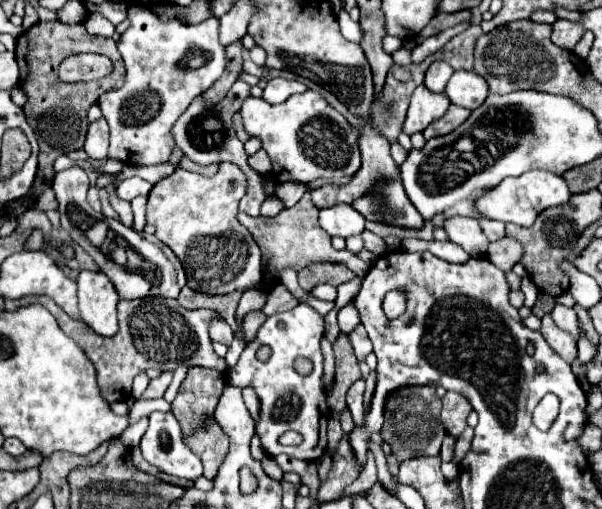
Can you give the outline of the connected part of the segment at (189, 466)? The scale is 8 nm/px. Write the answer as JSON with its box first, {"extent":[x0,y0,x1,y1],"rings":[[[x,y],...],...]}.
{"extent":[140,411,202,481],"rings":[[[170,411],[150,413],[150,427],[140,441],[140,451],[148,463],[168,475],[190,481],[202,477],[202,461],[182,441],[182,429]]]}

